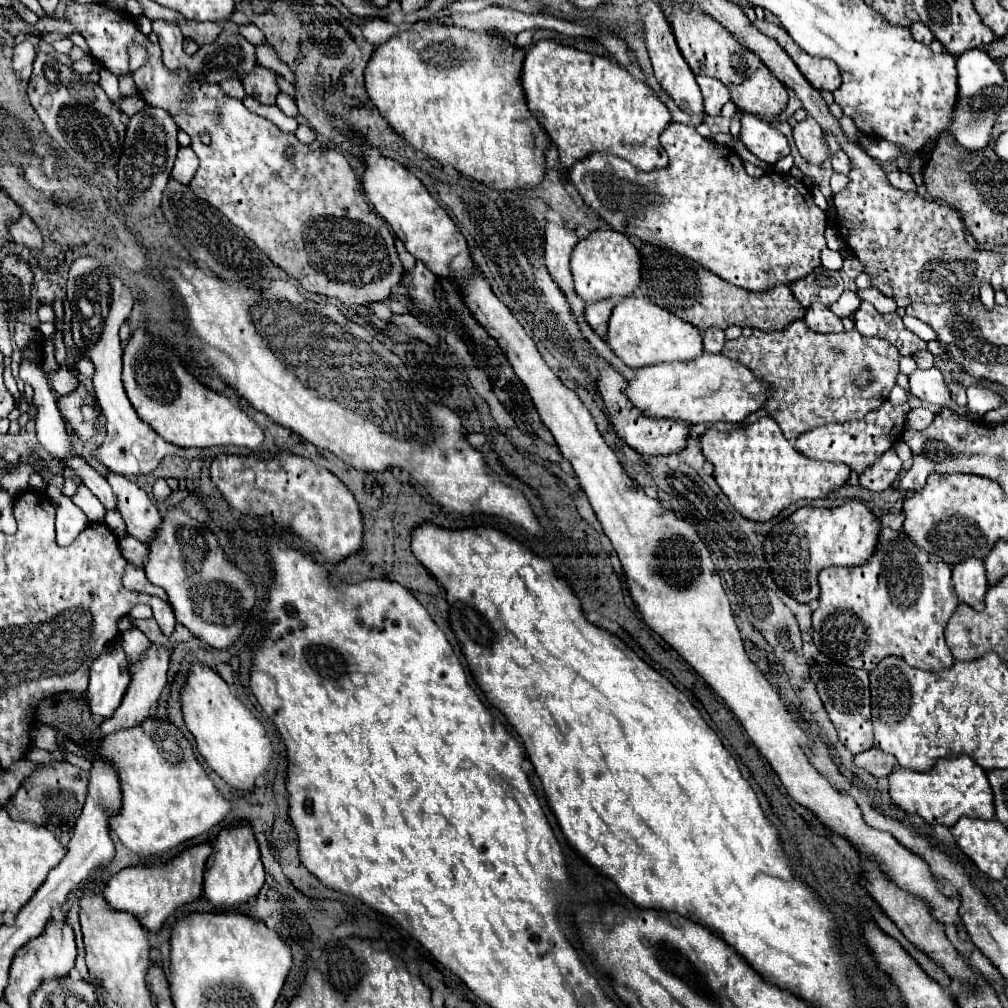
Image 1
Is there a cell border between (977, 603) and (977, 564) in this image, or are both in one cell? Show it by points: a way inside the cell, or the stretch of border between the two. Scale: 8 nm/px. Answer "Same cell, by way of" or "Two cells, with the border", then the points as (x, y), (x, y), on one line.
Same cell, by way of (966, 595)

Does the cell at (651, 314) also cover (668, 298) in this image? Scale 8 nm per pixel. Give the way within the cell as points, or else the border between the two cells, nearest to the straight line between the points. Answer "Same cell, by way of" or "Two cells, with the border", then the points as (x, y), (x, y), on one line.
Two cells, with the border (638, 294), (647, 297), (658, 307), (663, 307), (670, 311), (670, 313), (677, 315), (680, 319), (691, 323), (702, 333)

